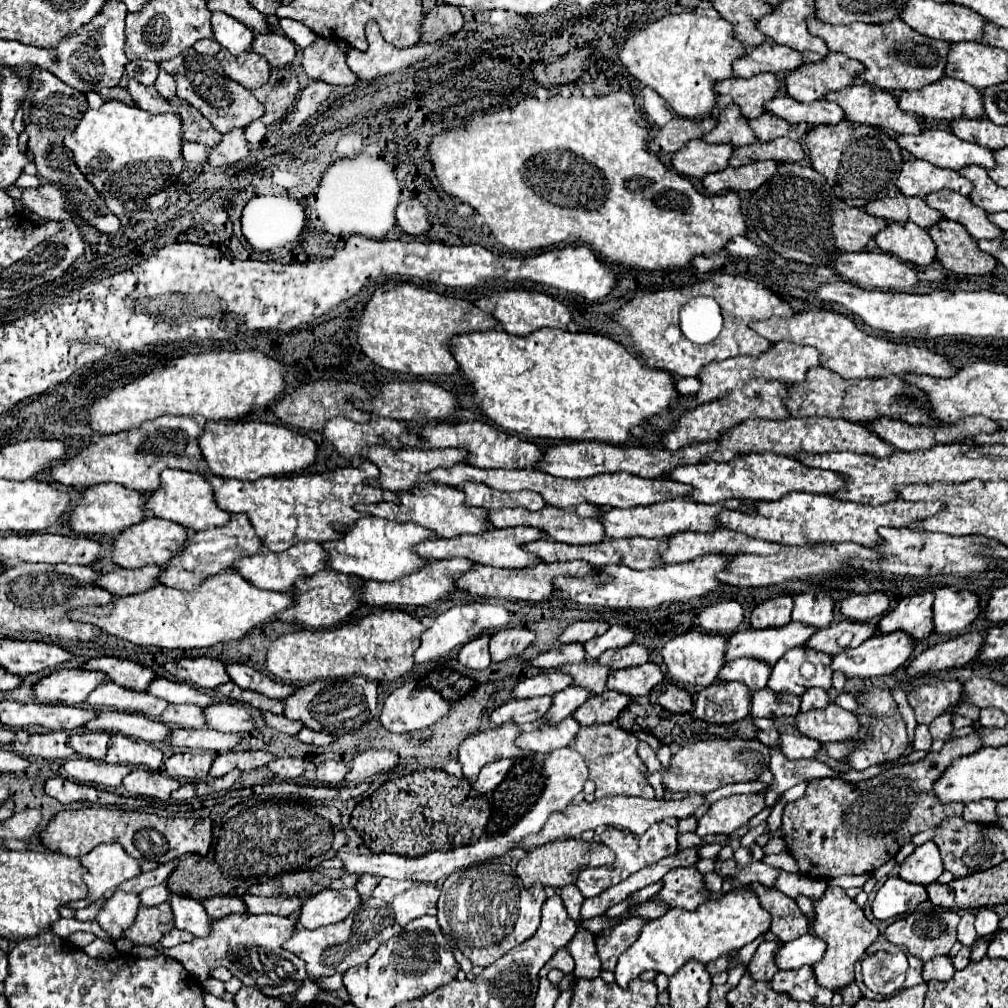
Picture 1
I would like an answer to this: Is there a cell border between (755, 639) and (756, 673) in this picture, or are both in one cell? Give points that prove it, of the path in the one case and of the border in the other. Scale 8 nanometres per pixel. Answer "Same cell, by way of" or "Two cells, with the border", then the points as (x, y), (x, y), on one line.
Two cells, with the border (724, 663), (738, 661), (739, 658), (752, 658), (752, 661), (761, 661), (762, 663), (764, 663), (764, 665), (769, 665), (772, 667)

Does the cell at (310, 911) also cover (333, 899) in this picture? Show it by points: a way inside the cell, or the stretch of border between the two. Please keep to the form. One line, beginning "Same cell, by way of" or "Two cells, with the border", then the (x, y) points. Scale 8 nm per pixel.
Same cell, by way of (321, 900)

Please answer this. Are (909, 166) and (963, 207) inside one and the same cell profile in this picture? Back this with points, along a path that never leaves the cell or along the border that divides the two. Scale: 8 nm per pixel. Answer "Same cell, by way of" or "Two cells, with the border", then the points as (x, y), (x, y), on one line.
Two cells, with the border (925, 199), (928, 198), (929, 194), (944, 189), (954, 190), (955, 192), (959, 192), (959, 194), (962, 194), (963, 196), (969, 197)

